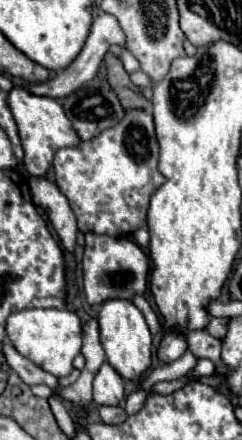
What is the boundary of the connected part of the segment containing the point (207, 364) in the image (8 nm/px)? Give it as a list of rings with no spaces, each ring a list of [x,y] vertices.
[[[199,359],[199,363],[195,365],[195,369],[189,373],[193,379],[201,379],[201,377],[209,377],[215,373],[215,365],[209,359]]]

